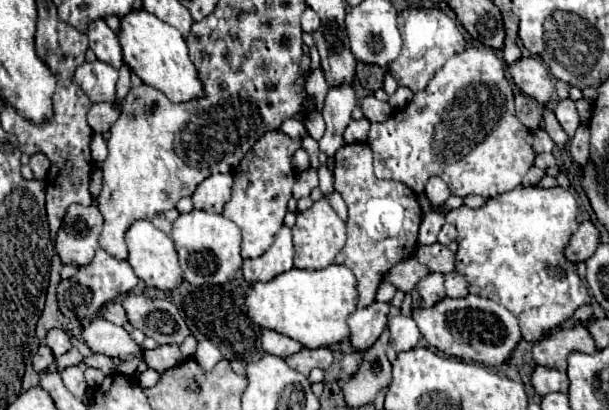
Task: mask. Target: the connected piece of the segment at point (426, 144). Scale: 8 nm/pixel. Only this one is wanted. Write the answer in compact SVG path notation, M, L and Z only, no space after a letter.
M468 47L464 53L448 59L428 87L418 91L404 109L392 113L392 117L382 123L370 125L366 143L374 151L376 177L400 181L416 193L422 193L426 181L438 175L446 181L452 195L482 195L484 199L490 199L516 189L534 165L532 133L514 113L514 95L504 73L504 63L490 47Z

